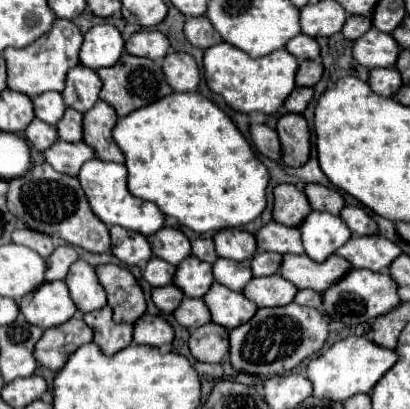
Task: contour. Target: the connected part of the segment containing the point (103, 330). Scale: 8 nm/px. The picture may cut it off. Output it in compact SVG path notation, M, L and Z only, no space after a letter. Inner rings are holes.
M105 305L103 309L99 309L95 313L83 315L83 321L93 329L93 333L95 333L93 343L97 343L105 355L113 355L113 353L125 349L127 345L131 345L131 341L133 341L133 325L113 323L109 305Z

